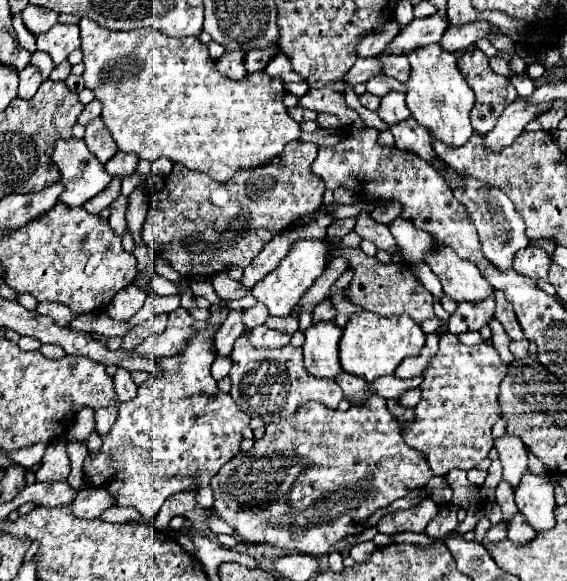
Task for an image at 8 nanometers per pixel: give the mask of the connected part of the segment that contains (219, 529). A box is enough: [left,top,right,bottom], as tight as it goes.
[206,519,254,547]

